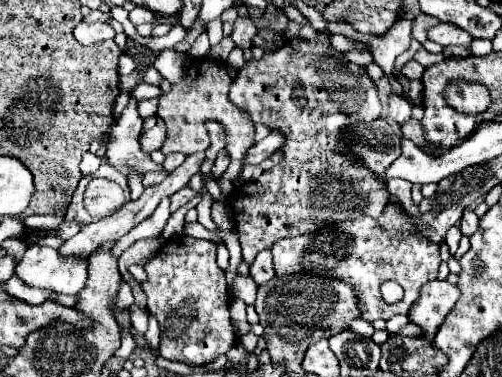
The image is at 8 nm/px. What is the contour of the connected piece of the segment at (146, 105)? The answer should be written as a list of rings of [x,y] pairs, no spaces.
[[[150,98],[150,100],[142,100],[138,102],[138,114],[140,118],[150,118],[156,114],[158,108],[158,98]]]

